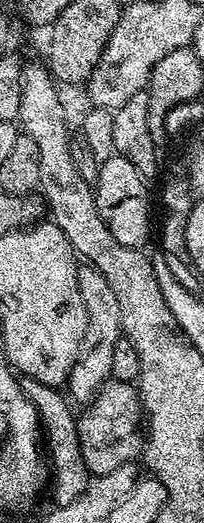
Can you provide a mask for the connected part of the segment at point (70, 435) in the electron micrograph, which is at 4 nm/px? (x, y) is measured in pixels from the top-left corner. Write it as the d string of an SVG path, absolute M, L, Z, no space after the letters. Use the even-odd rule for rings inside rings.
M25 378L21 380L21 389L27 394L30 402L37 407L37 419L41 421L43 440L47 445L47 464L51 469L54 500L52 503L60 506L67 502L75 502L75 498L84 494L91 479L91 474L86 470L81 457L81 443L77 433L78 417L75 412L73 416L72 410L69 409L70 401L61 388L52 388L46 384L40 384L38 380Z

